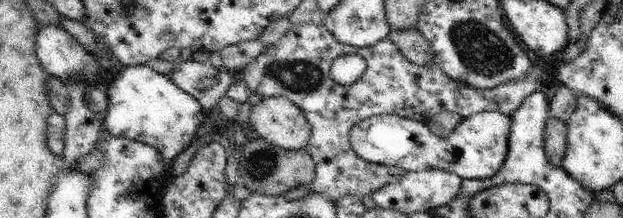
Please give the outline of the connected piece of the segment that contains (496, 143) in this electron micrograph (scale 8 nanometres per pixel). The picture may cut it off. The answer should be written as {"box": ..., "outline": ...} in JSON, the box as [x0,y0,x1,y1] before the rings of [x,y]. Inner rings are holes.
{"box":[350,111,512,180],"outline":[[[499,111],[495,112],[478,112],[472,114],[470,117],[463,118],[463,120],[456,126],[456,129],[447,135],[445,138],[440,136],[434,135],[427,124],[423,124],[422,122],[417,122],[416,120],[410,118],[403,118],[402,116],[396,114],[382,114],[379,116],[372,116],[371,118],[366,118],[364,121],[357,123],[352,127],[350,133],[350,143],[352,149],[366,162],[374,162],[375,164],[384,164],[387,166],[394,166],[405,169],[407,172],[421,172],[424,170],[430,169],[437,169],[442,170],[445,172],[454,172],[456,175],[463,177],[464,180],[485,180],[491,178],[501,167],[504,163],[504,160],[507,156],[507,144],[509,141],[510,130],[512,127],[512,115],[508,115],[505,113],[500,113]]]}

